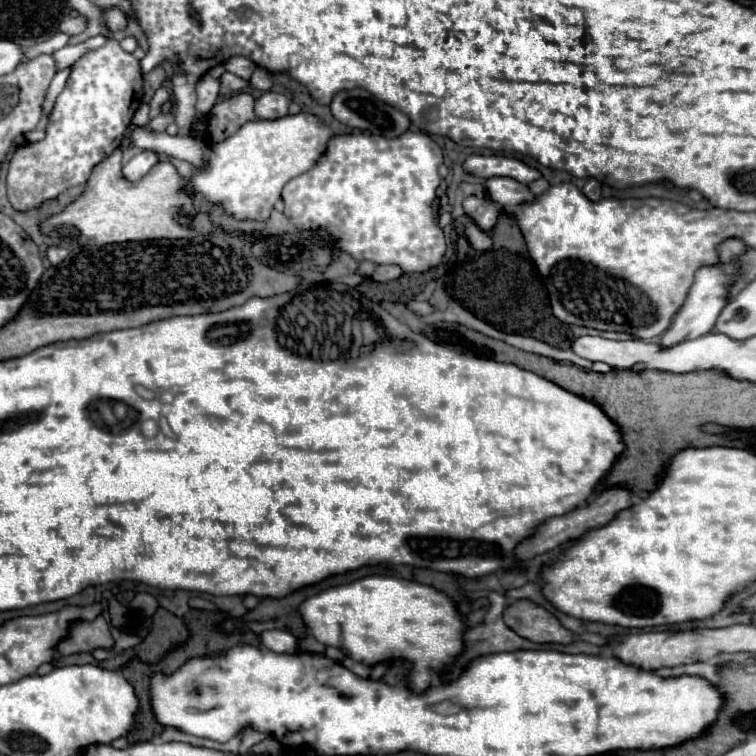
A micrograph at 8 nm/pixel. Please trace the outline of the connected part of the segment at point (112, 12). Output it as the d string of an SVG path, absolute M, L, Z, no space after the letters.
M109 9L109 11L105 11L105 21L107 21L107 27L109 27L109 29L123 29L123 27L127 25L125 13L119 11L119 9Z

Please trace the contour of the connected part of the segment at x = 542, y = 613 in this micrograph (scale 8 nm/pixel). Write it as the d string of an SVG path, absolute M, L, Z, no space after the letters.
M529 599L509 603L509 607L503 613L503 619L515 633L533 643L567 645L571 641L577 641L577 635L567 631L553 613Z

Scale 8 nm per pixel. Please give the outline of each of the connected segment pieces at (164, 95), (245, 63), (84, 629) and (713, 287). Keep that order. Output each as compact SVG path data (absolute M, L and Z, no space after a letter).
M165 79L163 85L155 91L155 95L153 95L153 99L151 99L151 117L157 117L159 105L161 105L165 99L169 99L171 93L173 93L173 83L171 83L171 79Z
M235 55L235 57L229 57L225 63L225 69L243 77L243 79L249 79L253 75L253 69L255 69L255 63L249 59L249 57L241 57L241 55Z
M97 617L91 623L75 623L71 627L71 633L65 641L59 643L61 655L71 653L93 653L95 649L107 649L115 653L115 639L111 637L111 629L105 621L105 617Z
M727 265L699 269L699 273L695 275L695 281L689 289L687 301L683 303L683 307L675 315L671 327L661 337L661 349L669 349L669 347L675 347L683 341L691 341L691 339L697 339L697 337L703 337L703 335L711 333L717 315L721 313L721 309L727 303L727 289L733 281L735 281L735 273L729 273Z

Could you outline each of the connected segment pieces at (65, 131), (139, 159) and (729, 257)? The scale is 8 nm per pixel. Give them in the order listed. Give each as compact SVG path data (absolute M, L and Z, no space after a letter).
M109 39L101 49L81 57L73 65L73 73L55 101L45 139L17 147L9 161L7 197L13 209L29 211L41 207L69 187L87 183L93 167L121 147L133 111L141 103L141 95L139 59L123 51L119 41Z
M141 151L127 165L123 165L123 177L127 181L139 181L155 163L157 163L157 155L153 151Z
M727 241L725 245L721 245L721 261L723 261L723 263L735 261L735 259L741 257L745 251L747 251L747 247L745 247L743 241Z

